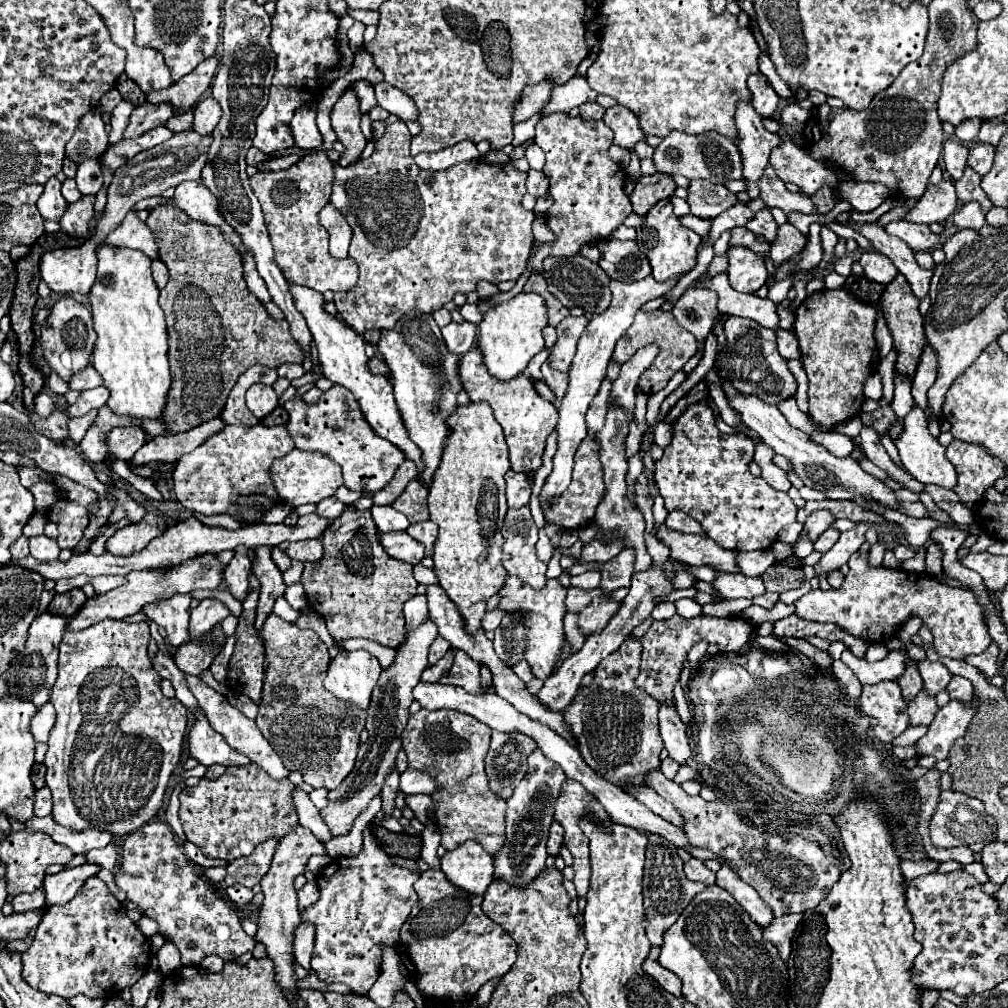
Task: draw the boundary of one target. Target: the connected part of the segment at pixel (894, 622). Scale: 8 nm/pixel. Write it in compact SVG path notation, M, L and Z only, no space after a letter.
M853 553L847 561L849 573L845 577L845 583L839 589L813 589L811 593L803 595L801 599L795 601L795 613L801 619L809 621L829 621L839 625L843 631L867 641L867 643L887 643L893 639L893 635L899 631L899 627L913 615L921 617L923 623L931 629L935 641L935 649L941 657L951 657L951 659L963 659L965 655L975 655L983 653L991 645L989 631L985 629L985 615L981 613L981 605L977 605L977 595L969 589L953 589L943 585L939 579L927 573L907 573L899 569L887 569L887 567L871 567L869 557L861 553Z

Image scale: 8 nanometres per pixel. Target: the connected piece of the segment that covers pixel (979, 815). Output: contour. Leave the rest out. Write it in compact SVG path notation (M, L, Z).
M953 789L941 793L941 801L939 801L937 813L931 819L929 831L931 831L931 839L933 839L935 847L969 845L975 853L979 853L987 843L991 843L993 839L997 839L997 823L985 811L983 803L979 799L973 799L969 795L957 793Z

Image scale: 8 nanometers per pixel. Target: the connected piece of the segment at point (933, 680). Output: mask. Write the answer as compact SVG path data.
M919 661L919 673L923 677L923 683L925 683L925 691L929 695L937 695L939 691L943 691L949 681L951 681L951 673L949 669L945 669L943 663L935 661Z

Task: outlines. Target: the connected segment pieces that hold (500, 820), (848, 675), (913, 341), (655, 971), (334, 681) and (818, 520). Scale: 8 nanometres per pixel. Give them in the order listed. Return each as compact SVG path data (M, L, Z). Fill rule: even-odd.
M417 711L415 715L409 715L407 727L403 731L403 749L409 757L409 767L421 769L437 779L441 785L441 791L433 797L435 801L435 823L441 833L441 845L447 851L457 849L461 843L467 839L479 841L485 849L489 849L491 855L495 855L503 847L505 839L505 809L507 803L501 801L491 789L489 789L489 779L485 775L485 755L489 751L489 739L491 739L491 729L477 721L475 717L469 717L459 711Z
M837 659L837 661L833 661L833 675L837 677L837 681L847 689L847 695L849 697L853 697L853 695L857 695L857 697L861 697L861 683L859 683L859 679L853 675L853 671L841 661L841 659Z
M901 273L885 287L883 297L881 297L881 311L883 311L885 319L887 319L887 325L891 329L895 347L899 351L895 369L899 373L907 375L907 377L913 377L917 361L919 361L919 355L921 355L921 349L925 345L925 331L923 331L923 319L919 315L919 299L913 295L913 291L909 289L907 279Z
M647 959L647 961L643 963L643 969L645 969L645 973L649 973L665 991L669 991L669 993L675 995L675 997L681 997L681 981L677 979L677 975L673 975L673 973L667 971L667 969L663 969L657 961L651 961L651 959Z
M339 651L329 661L325 689L343 701L351 701L361 709L367 709L379 673L379 661L367 651Z
M821 509L821 511L811 513L811 515L805 519L803 531L807 533L809 541L811 541L811 543L815 543L815 541L817 541L817 537L819 537L821 533L825 533L825 531L833 525L833 521L835 521L835 517L833 517L827 509Z

